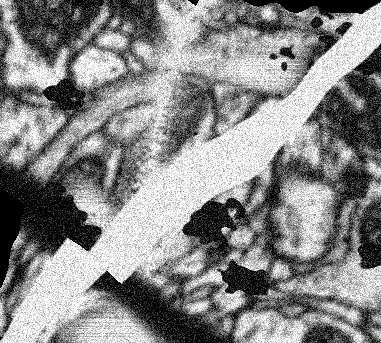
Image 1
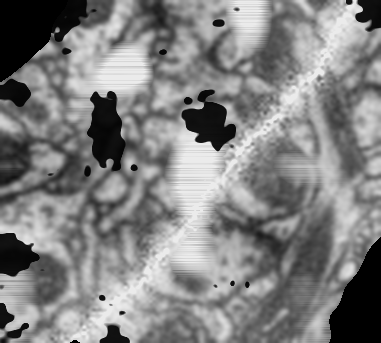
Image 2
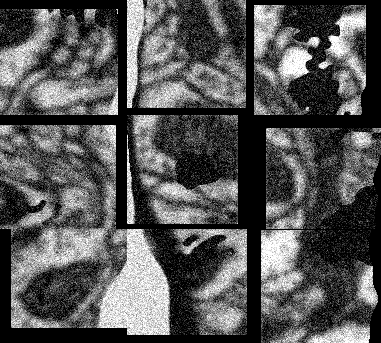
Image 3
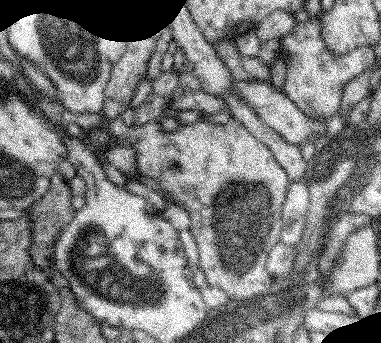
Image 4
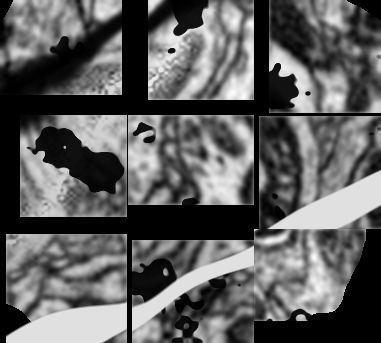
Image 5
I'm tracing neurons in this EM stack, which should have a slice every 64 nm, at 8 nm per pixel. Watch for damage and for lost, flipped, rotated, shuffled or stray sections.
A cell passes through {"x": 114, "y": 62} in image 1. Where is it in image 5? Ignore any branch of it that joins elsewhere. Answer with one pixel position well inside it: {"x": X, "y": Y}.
{"x": 113, "y": 3}

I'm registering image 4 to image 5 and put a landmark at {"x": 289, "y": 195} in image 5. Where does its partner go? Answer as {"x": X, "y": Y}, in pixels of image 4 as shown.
{"x": 95, "y": 280}

